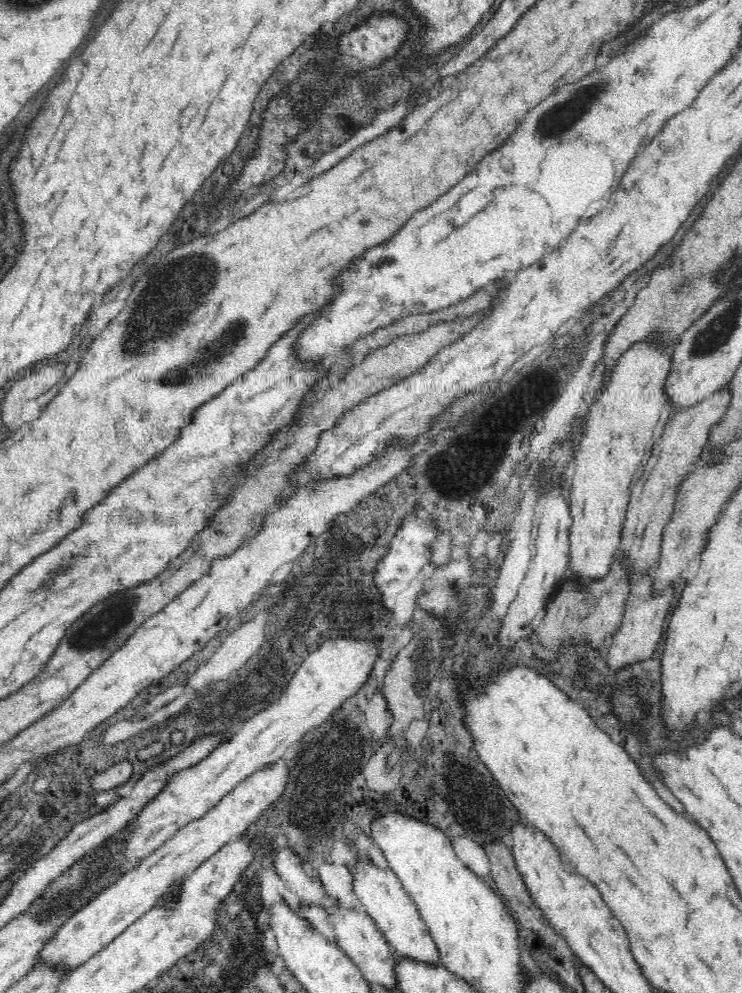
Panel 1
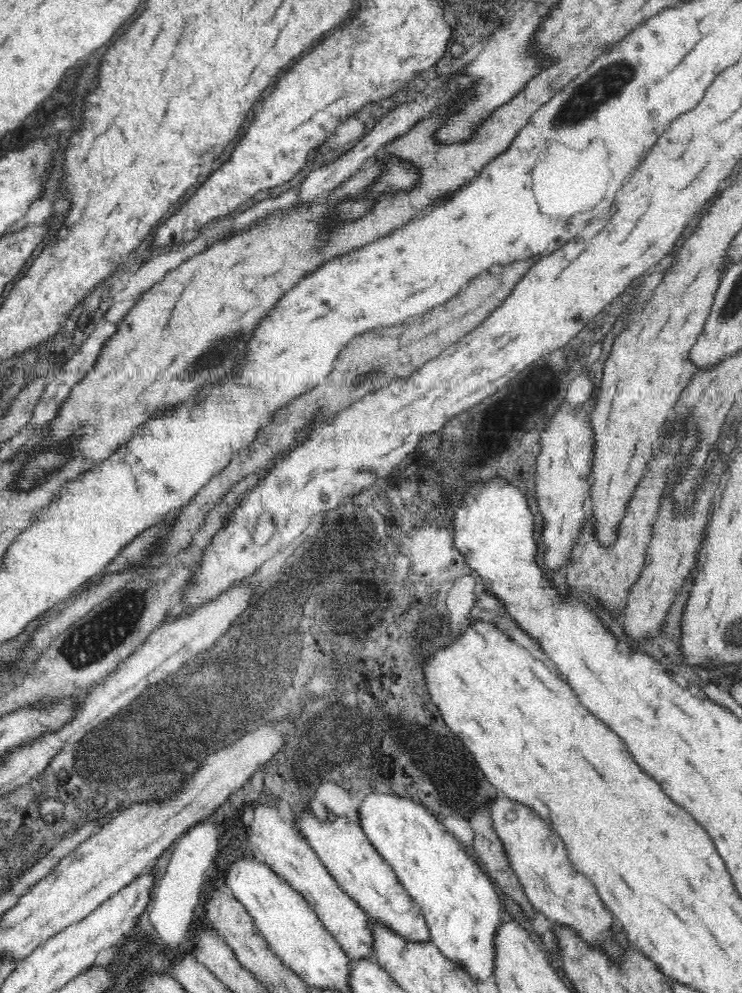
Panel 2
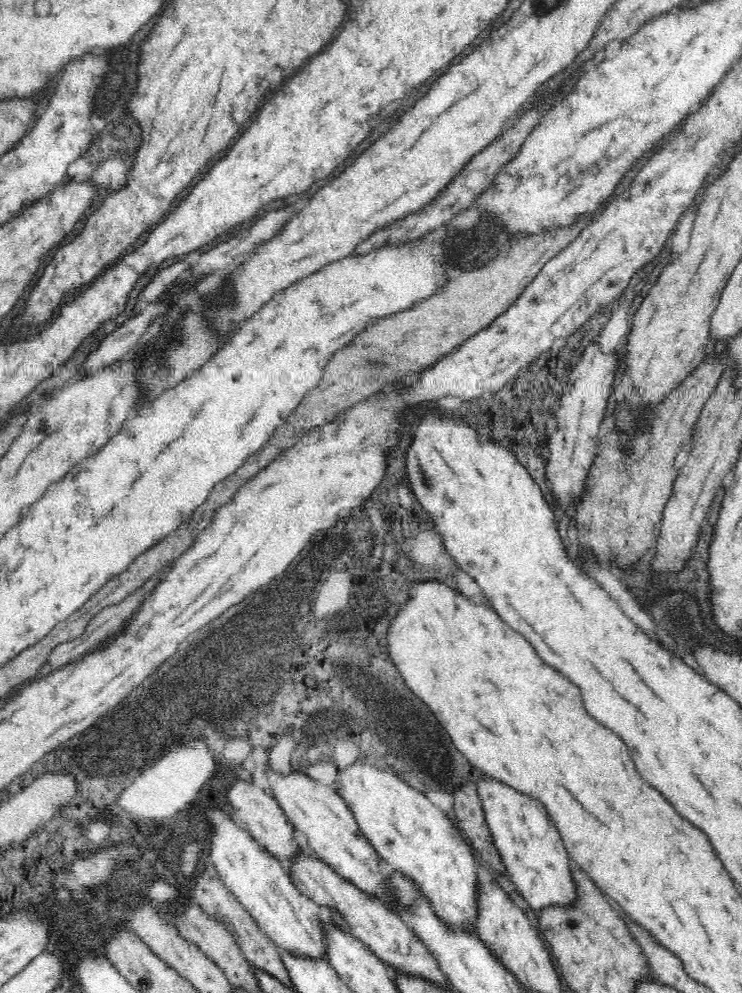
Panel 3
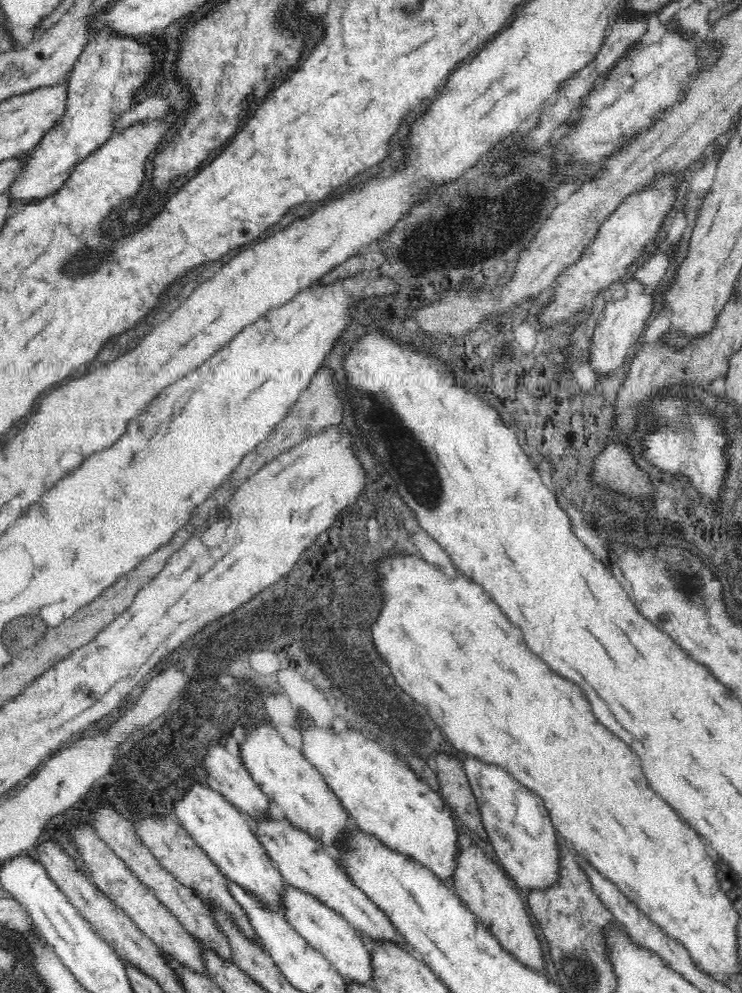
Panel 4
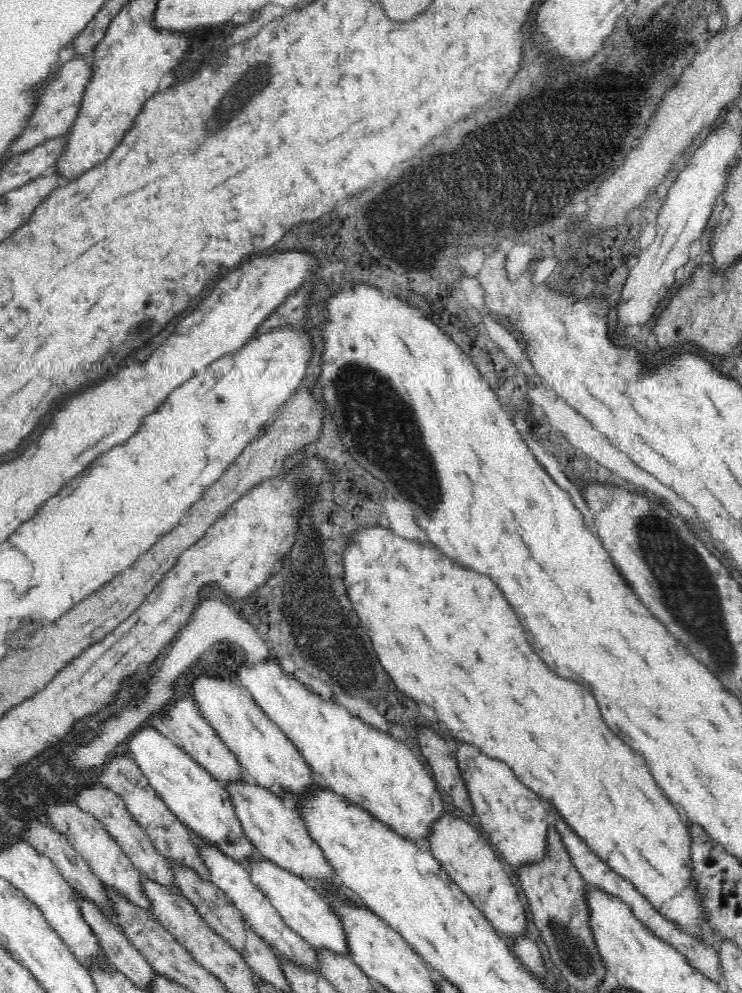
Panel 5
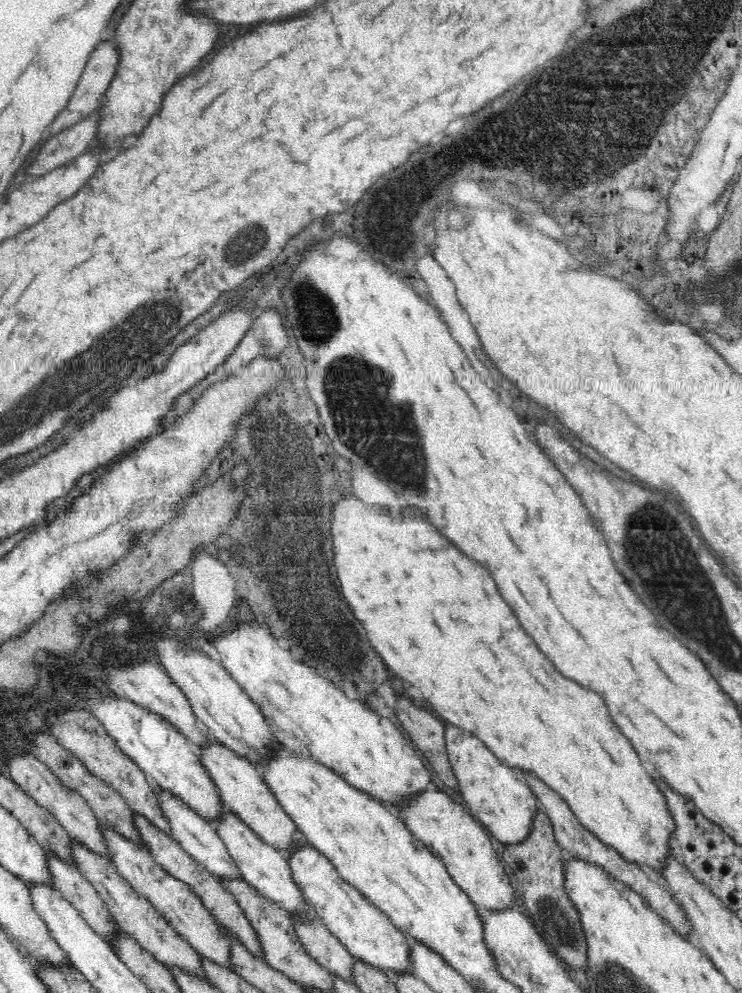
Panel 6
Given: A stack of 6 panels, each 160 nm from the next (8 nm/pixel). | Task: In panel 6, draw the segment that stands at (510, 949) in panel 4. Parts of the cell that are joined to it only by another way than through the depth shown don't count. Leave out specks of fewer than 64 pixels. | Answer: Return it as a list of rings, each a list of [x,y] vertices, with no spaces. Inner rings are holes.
[[[422,792],[408,804],[404,804],[398,815],[414,836],[421,840],[431,853],[439,857],[454,883],[460,886],[480,912],[502,913],[518,908],[514,896],[515,889],[512,888],[484,827],[446,792]]]

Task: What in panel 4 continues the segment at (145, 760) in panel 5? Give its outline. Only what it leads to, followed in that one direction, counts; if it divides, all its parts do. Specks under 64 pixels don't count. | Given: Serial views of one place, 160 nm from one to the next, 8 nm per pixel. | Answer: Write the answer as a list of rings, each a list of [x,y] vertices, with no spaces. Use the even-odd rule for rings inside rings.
[[[198,782],[183,788],[178,800],[172,802],[172,812],[189,836],[219,868],[226,881],[232,882],[250,897],[254,897],[264,911],[285,914],[284,898],[289,885],[268,856],[264,845],[257,839],[256,831],[245,815],[212,786],[204,786]]]

